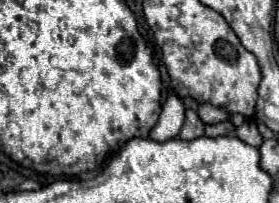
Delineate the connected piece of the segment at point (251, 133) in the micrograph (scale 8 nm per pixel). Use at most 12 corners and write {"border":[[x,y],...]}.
{"border":[[245,121],[235,135],[247,145],[259,147],[263,141],[257,123]]}

